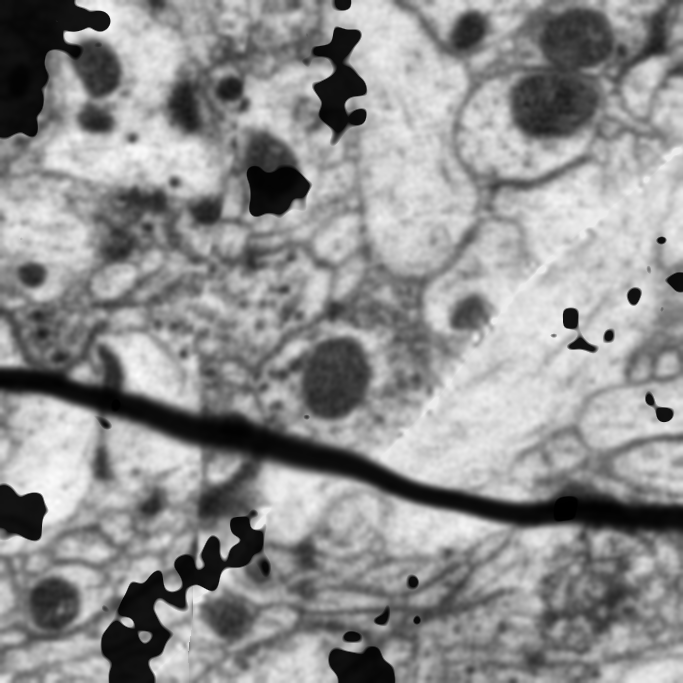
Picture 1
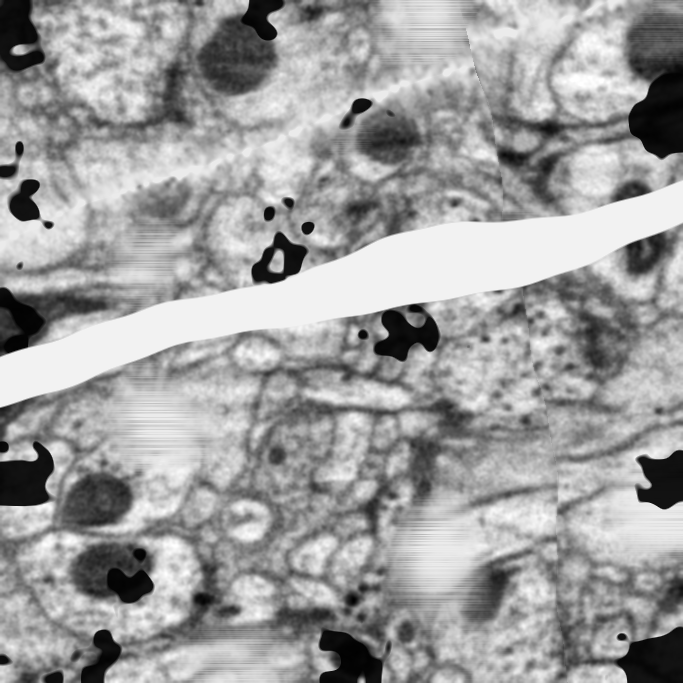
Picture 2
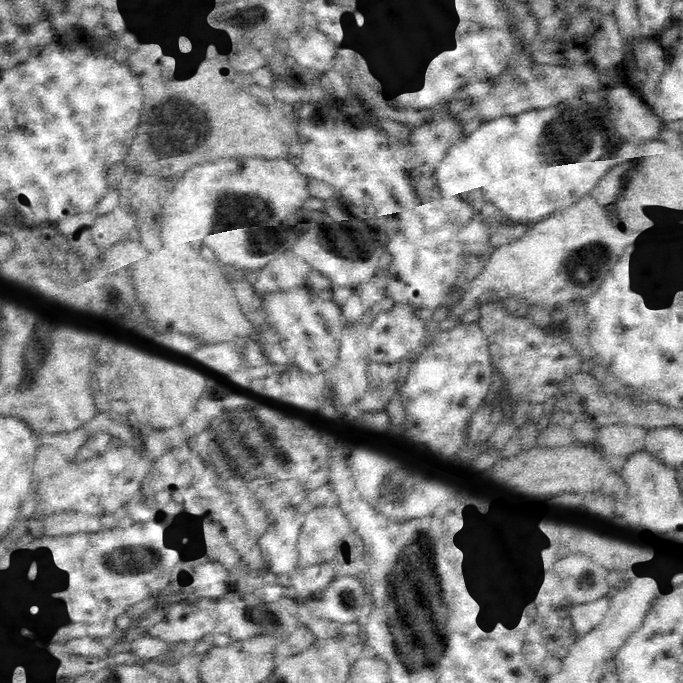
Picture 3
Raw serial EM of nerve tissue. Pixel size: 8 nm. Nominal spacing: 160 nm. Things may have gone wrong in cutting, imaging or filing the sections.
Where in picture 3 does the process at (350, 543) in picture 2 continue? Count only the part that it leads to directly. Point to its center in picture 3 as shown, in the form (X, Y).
(323, 529)

